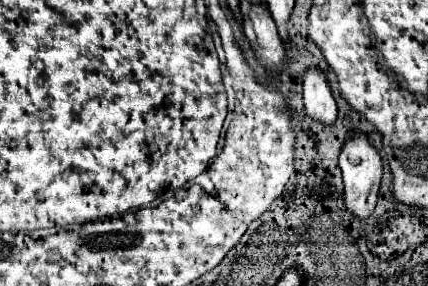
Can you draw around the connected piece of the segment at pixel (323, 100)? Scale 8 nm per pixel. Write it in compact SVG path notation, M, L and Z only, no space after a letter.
M315 67L307 69L303 81L303 103L305 115L323 127L331 127L337 121L337 105L329 91L329 85L323 73Z

